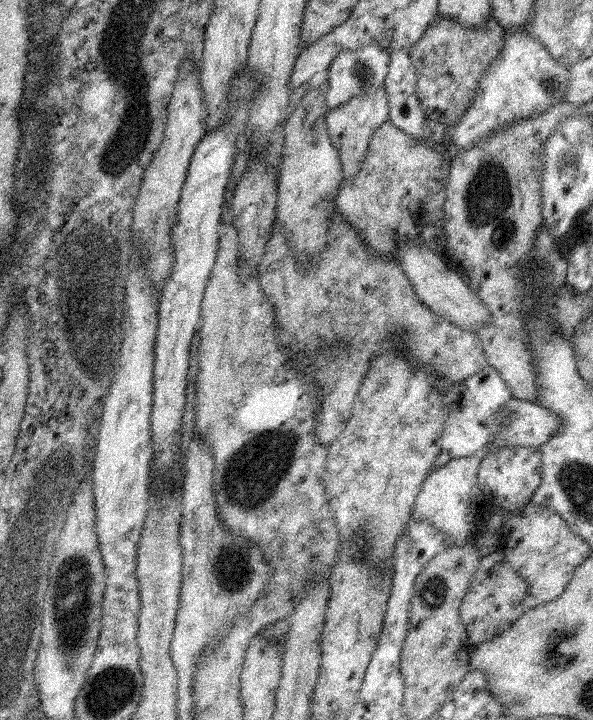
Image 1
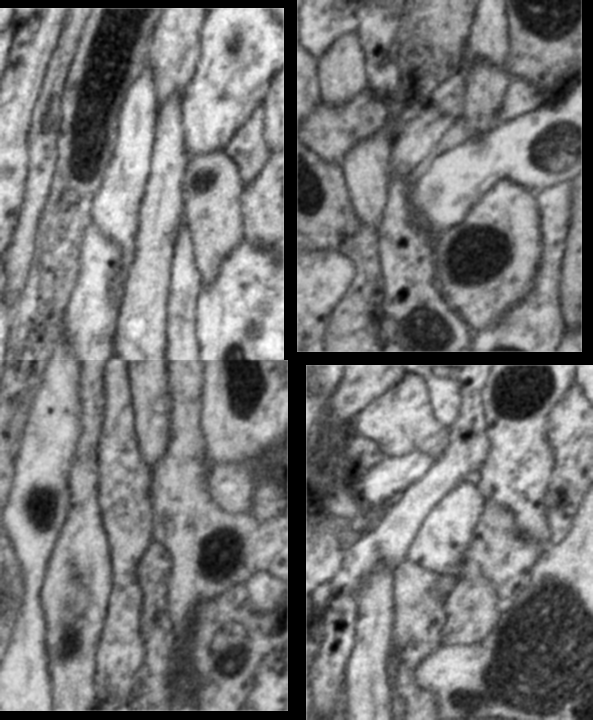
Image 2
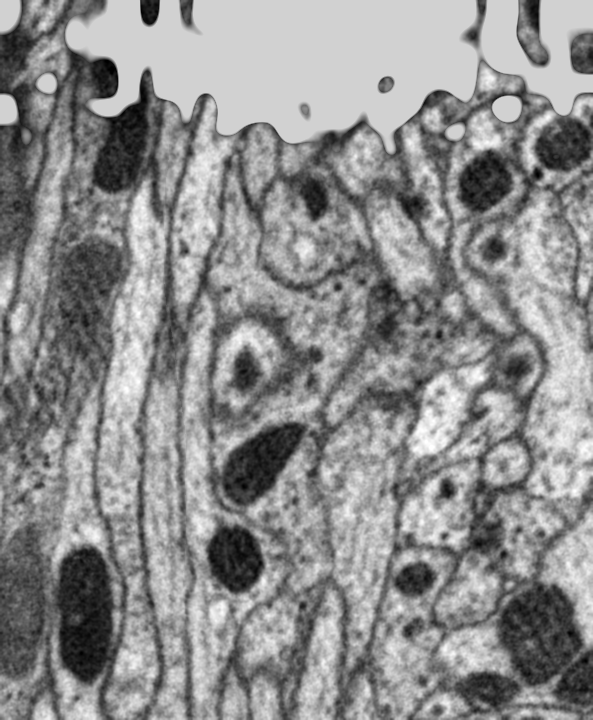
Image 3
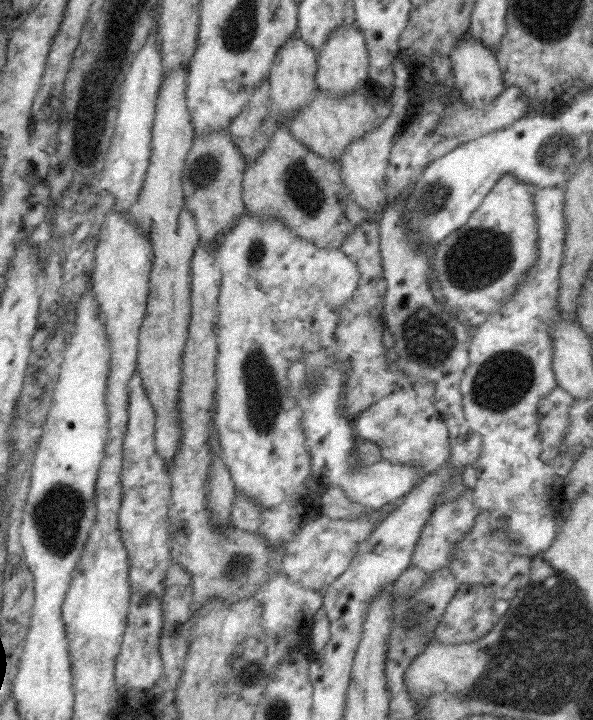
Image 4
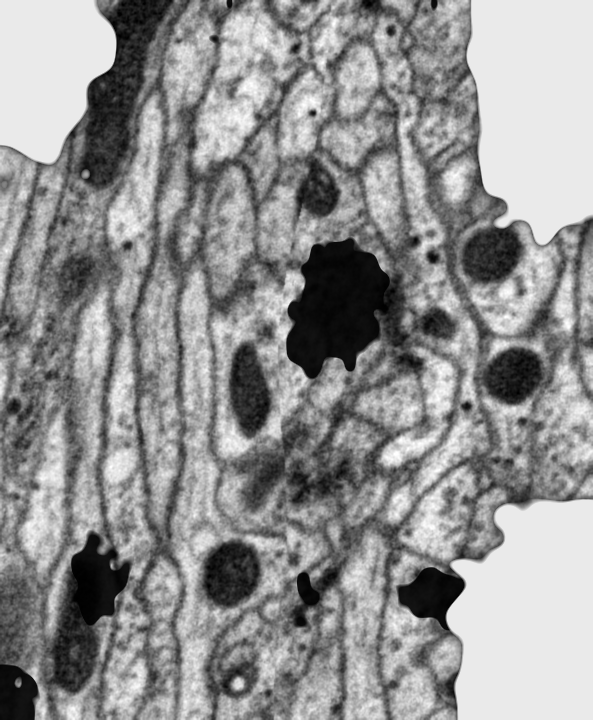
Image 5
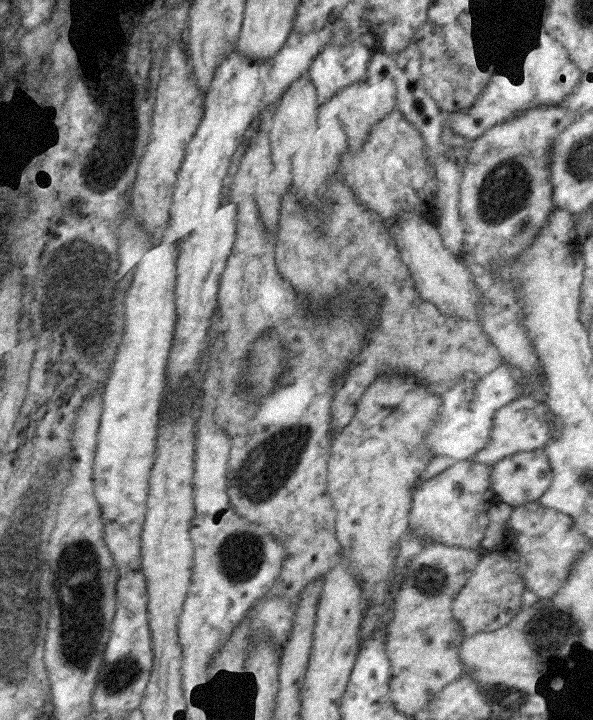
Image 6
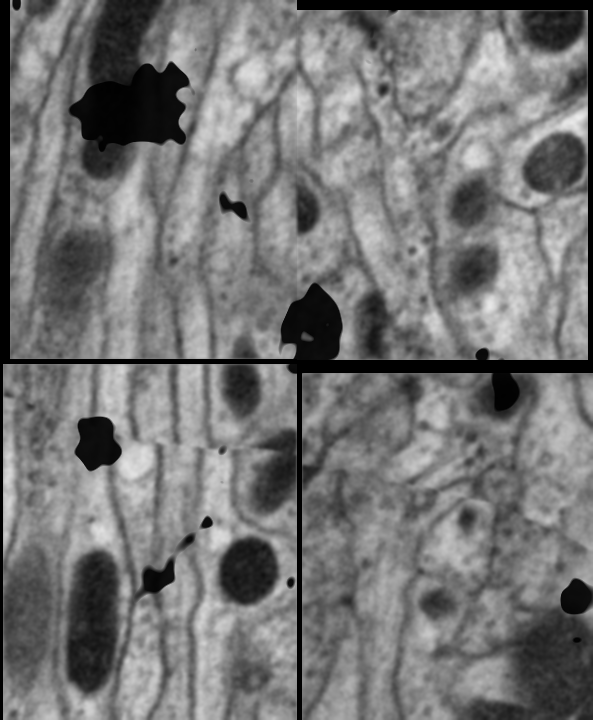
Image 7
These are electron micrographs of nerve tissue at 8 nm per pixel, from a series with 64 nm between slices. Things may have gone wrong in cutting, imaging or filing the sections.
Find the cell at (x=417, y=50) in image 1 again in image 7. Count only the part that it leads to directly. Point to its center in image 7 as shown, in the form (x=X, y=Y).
(x=433, y=51)

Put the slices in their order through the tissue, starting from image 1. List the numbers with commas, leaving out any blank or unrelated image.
1, 6, 3, 7, 5, 2, 4

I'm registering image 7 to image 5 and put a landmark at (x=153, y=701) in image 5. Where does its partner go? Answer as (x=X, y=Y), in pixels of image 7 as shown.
(x=169, y=697)

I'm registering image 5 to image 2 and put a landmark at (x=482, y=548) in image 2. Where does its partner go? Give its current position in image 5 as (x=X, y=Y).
(x=474, y=534)

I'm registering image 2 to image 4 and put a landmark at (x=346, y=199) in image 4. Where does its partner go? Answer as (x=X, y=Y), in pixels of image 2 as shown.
(x=345, y=195)

